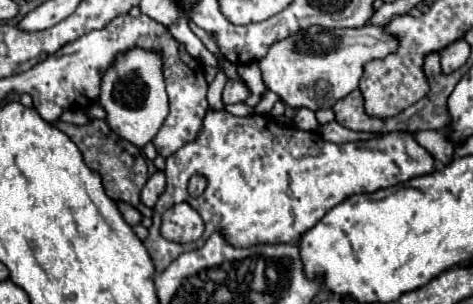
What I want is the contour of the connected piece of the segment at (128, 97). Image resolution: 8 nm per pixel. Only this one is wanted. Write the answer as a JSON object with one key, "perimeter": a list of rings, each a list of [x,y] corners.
{"perimeter":[[[133,48],[119,56],[103,76],[99,102],[107,110],[109,128],[113,128],[113,132],[117,132],[123,140],[129,140],[133,146],[145,148],[145,144],[153,142],[169,112],[165,82],[161,74],[161,56],[141,48]]]}

